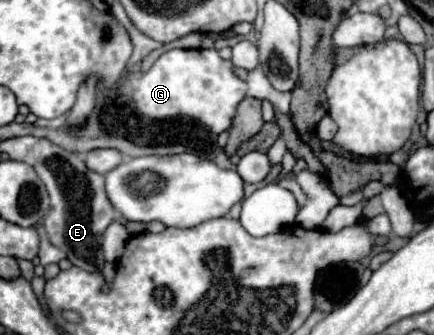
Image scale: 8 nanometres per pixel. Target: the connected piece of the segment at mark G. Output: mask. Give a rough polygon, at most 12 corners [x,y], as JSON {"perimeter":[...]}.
{"perimeter":[[214,48],[170,50],[128,82],[140,114],[230,128],[246,82]]}

